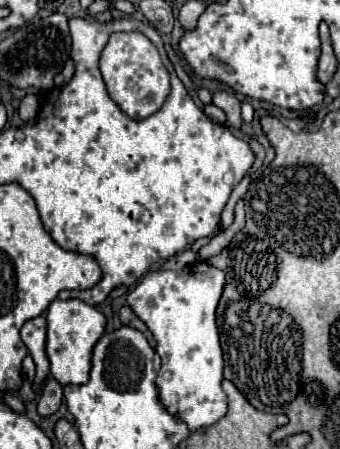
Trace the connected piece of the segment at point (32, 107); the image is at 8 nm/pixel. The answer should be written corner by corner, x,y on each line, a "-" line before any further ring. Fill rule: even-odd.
27,95
23,101
21,101
21,107
19,107
19,117
27,123
29,119
37,117
39,113
39,101
35,95

